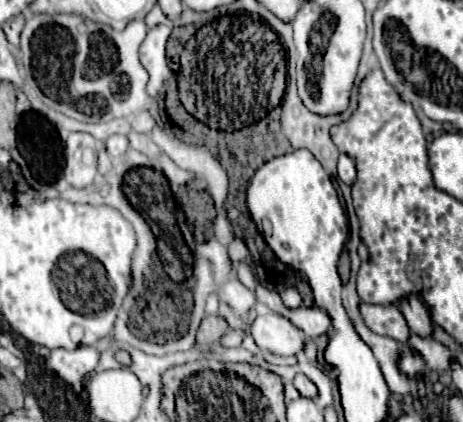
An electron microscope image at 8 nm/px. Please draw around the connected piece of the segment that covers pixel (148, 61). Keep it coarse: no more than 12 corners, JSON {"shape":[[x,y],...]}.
{"shape":[[154,26],[140,46],[150,74],[148,94],[172,76],[166,60],[168,26]]}

